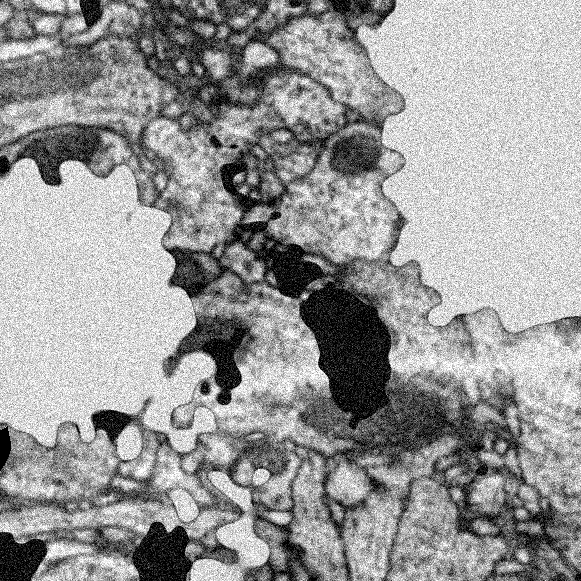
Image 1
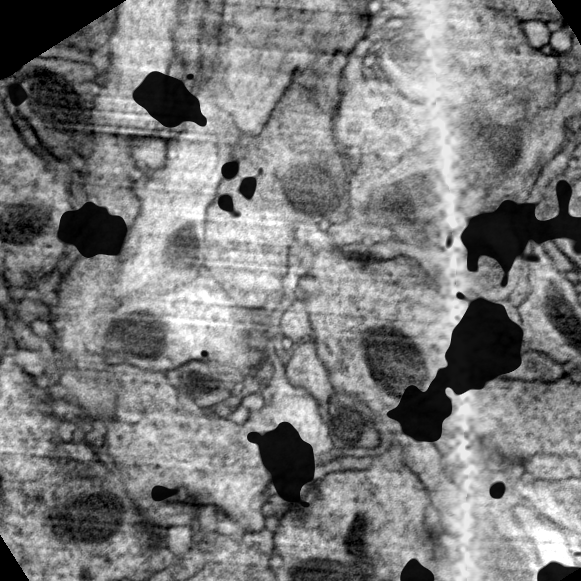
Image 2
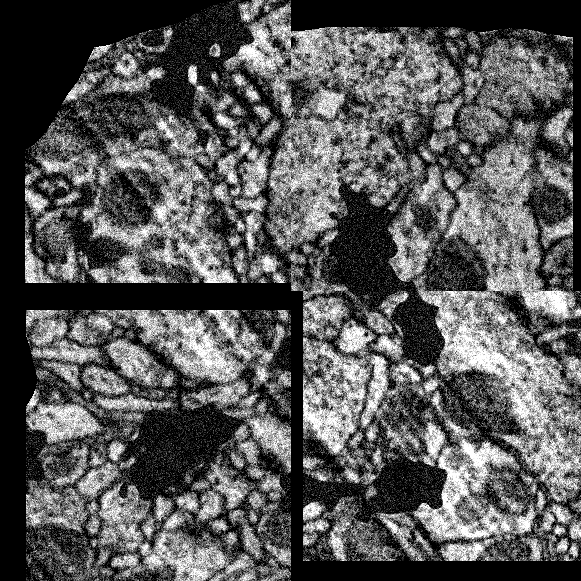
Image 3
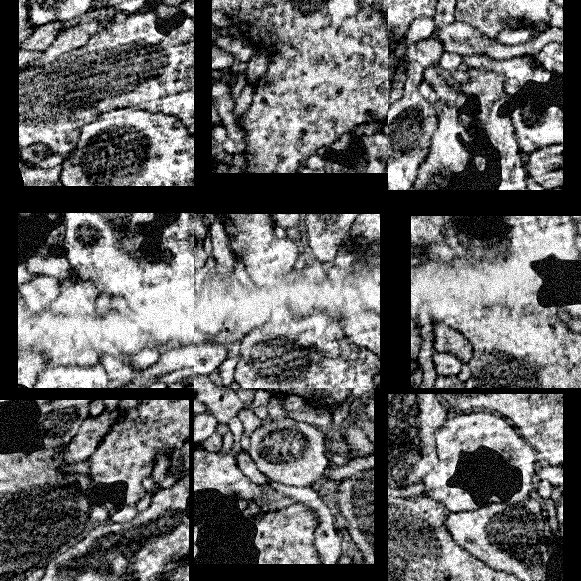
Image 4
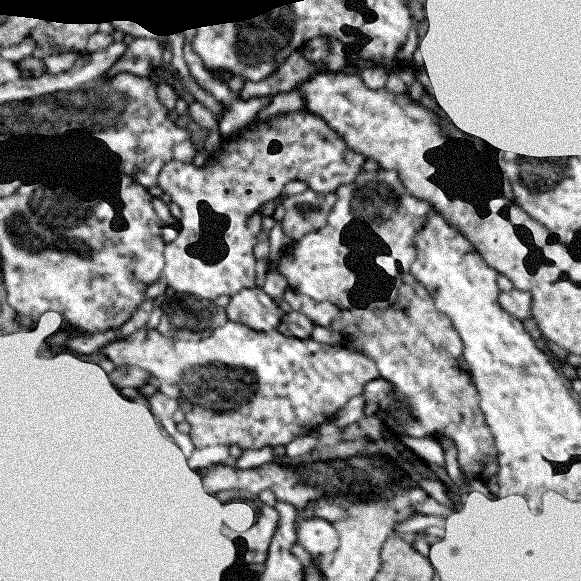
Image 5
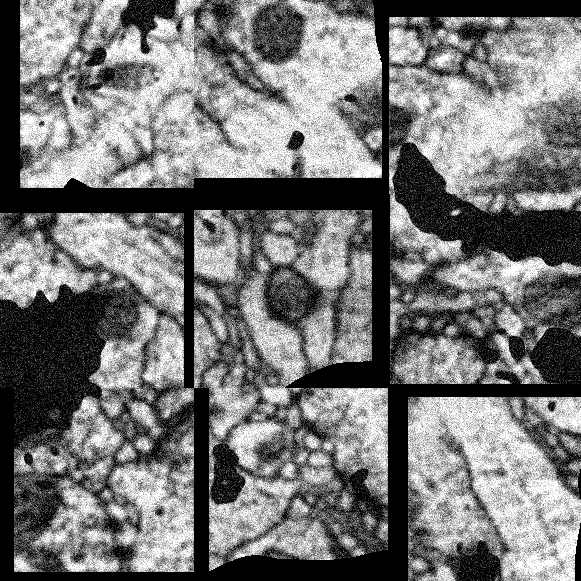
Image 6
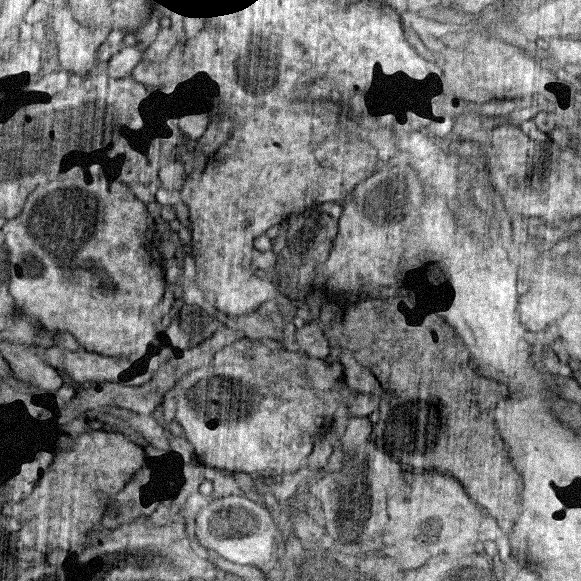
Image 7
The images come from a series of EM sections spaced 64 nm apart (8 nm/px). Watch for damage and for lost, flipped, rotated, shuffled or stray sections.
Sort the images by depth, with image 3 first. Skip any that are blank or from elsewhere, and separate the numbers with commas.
3, 4, 7, 2, 6, 5, 1

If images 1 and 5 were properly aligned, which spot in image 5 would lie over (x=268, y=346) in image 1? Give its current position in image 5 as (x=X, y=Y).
(x=276, y=392)

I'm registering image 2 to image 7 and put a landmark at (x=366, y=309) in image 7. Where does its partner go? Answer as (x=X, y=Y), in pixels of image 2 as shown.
(x=239, y=293)

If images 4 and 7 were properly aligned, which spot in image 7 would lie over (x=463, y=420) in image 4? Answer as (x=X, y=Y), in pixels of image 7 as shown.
(x=413, y=479)

